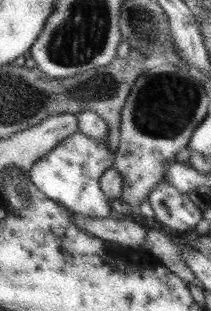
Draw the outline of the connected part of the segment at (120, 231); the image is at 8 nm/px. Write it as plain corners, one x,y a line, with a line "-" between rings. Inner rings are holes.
68,208
65,209
69,212
73,223
86,232
102,240
119,242
119,244
122,244
127,249
142,249
141,244
143,244
146,238
147,227
136,223
135,220
115,220
110,217
96,218
90,215
71,212

